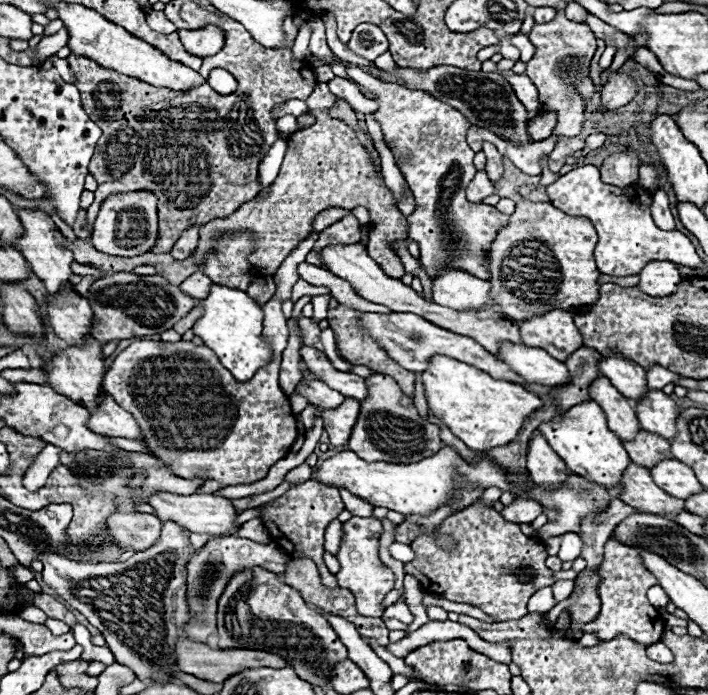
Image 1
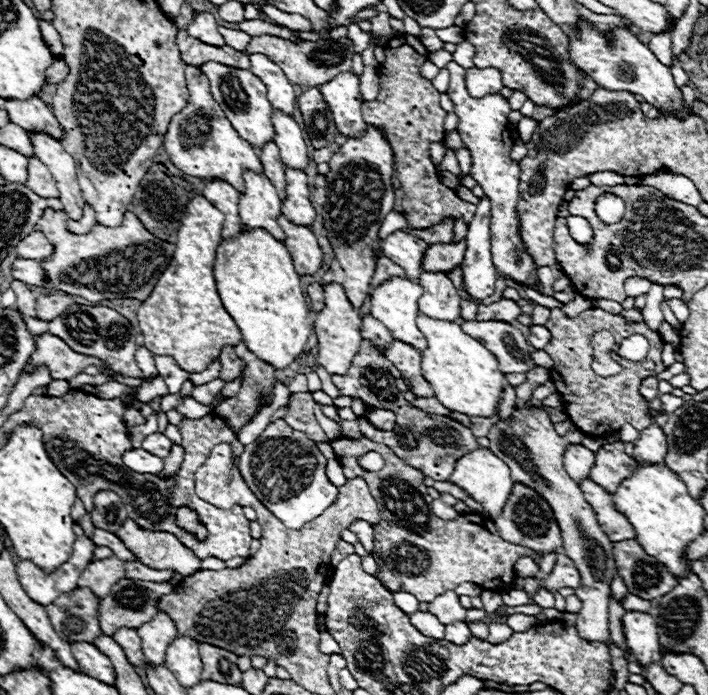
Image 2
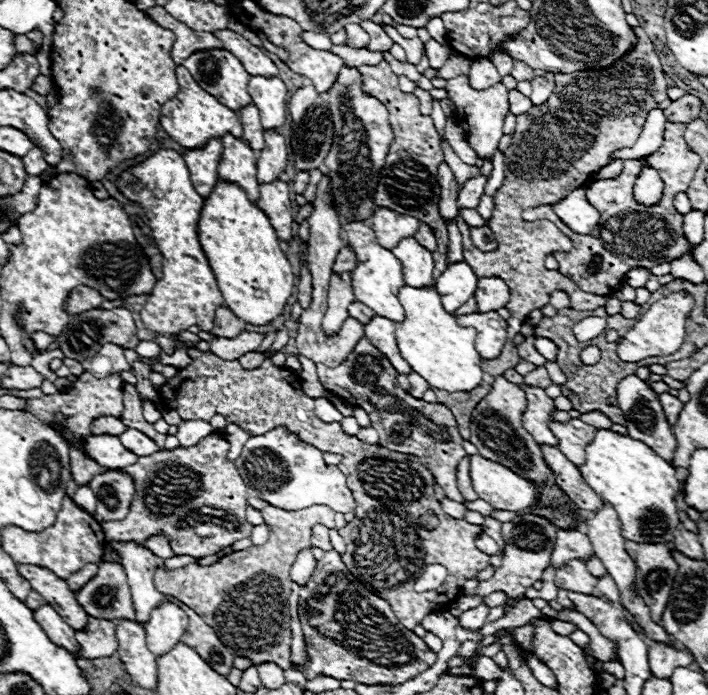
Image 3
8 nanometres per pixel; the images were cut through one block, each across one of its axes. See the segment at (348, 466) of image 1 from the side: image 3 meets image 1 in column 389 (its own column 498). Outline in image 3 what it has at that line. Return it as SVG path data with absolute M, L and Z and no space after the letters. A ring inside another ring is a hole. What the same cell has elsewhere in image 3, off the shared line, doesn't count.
M480 454L470 456L470 478L478 498L498 510L522 510L534 504L538 486L532 480L520 478L506 466L486 460Z

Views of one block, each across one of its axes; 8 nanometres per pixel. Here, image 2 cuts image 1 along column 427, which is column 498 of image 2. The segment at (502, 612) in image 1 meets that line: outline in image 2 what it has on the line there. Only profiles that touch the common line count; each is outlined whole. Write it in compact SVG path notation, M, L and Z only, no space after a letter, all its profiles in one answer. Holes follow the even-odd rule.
M298 392L298 394L290 394L288 398L288 412L284 416L284 422L288 426L292 426L294 430L304 432L312 442L328 442L334 450L334 456L338 458L338 462L344 466L352 466L352 458L358 458L364 452L378 452L384 458L384 468L380 472L368 472L364 468L360 468L360 476L366 480L372 498L378 502L378 510L380 510L380 522L374 526L374 550L372 550L372 558L378 564L378 580L390 590L390 592L408 592L412 596L416 596L420 602L432 602L436 596L444 594L446 590L454 590L458 584L462 582L472 582L478 584L486 590L506 590L512 586L514 580L514 562L520 556L530 556L530 558L538 558L534 556L532 550L524 548L524 546L516 546L510 542L504 542L498 532L494 522L484 516L484 514L464 514L462 520L440 520L438 516L434 516L432 512L432 496L428 494L428 486L424 484L424 474L412 466L408 466L406 462L402 462L388 446L378 444L368 440L366 436L360 438L348 438L348 436L340 436L330 440L324 430L320 428L320 424L316 422L314 416L314 398L310 396L310 392Z

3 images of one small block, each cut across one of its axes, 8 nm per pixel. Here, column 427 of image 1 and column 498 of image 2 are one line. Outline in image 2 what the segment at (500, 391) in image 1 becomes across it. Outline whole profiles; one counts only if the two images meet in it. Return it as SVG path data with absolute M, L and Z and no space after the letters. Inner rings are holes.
M426 314L416 316L416 326L428 340L428 348L422 350L422 374L430 382L434 396L454 412L468 416L490 416L504 390L506 376L498 370L498 362L482 342L462 332L456 322L434 320Z

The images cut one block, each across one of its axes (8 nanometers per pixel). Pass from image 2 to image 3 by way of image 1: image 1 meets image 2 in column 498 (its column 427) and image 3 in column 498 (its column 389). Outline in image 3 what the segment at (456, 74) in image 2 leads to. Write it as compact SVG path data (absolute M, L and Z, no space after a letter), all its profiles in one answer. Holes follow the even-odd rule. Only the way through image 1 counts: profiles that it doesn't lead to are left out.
M456 76L456 78L450 78L445 88L433 88L430 95L437 101L441 101L448 96L450 100L456 102L456 112L454 112L454 118L456 122L464 128L466 136L468 136L468 142L472 144L472 148L482 156L482 158L492 158L492 154L496 152L498 148L498 140L502 136L502 124L504 124L504 114L508 112L508 90L504 84L496 84L488 90L474 90L468 82L468 76Z

